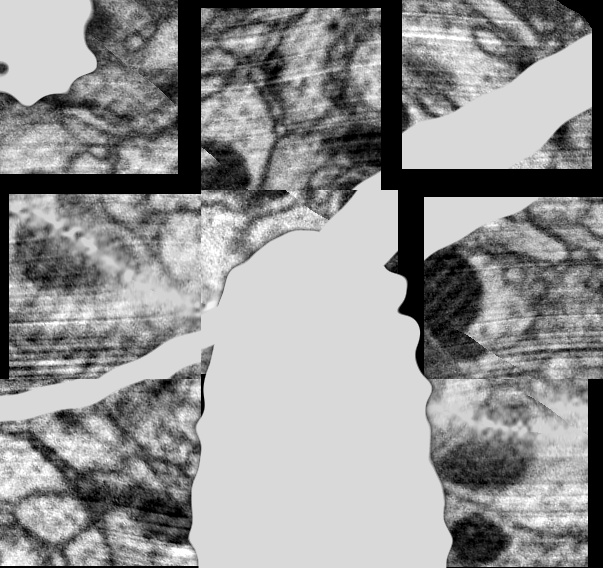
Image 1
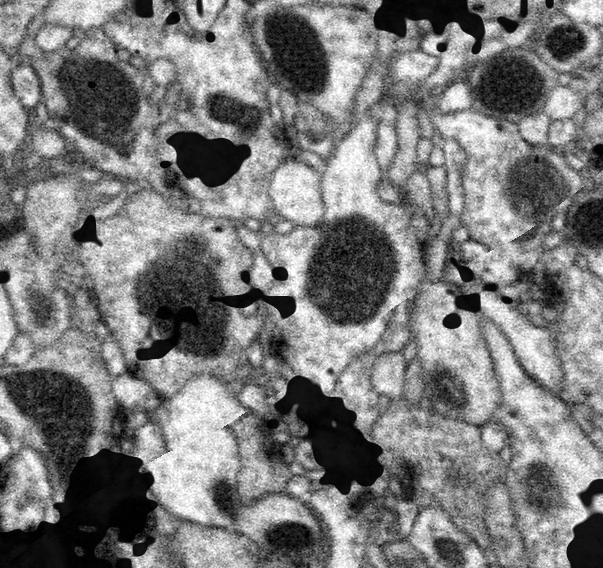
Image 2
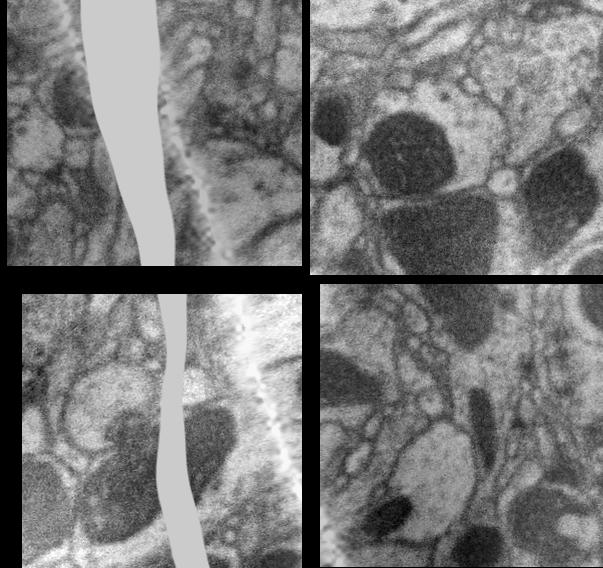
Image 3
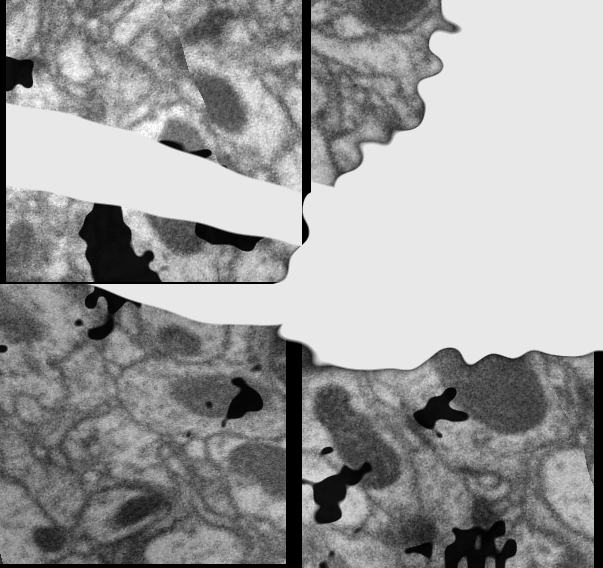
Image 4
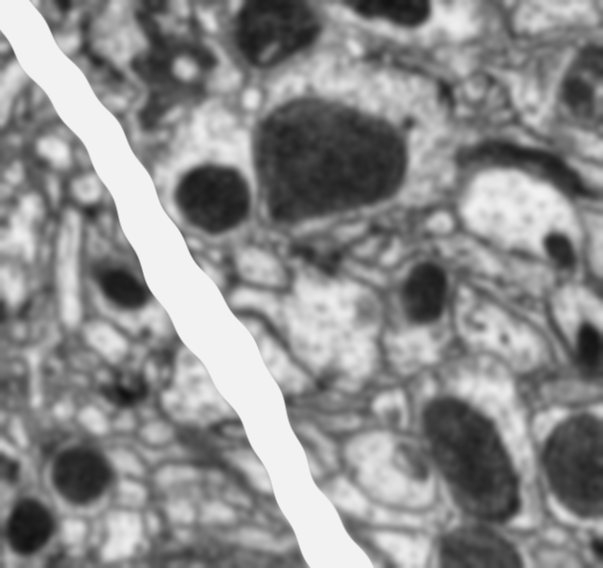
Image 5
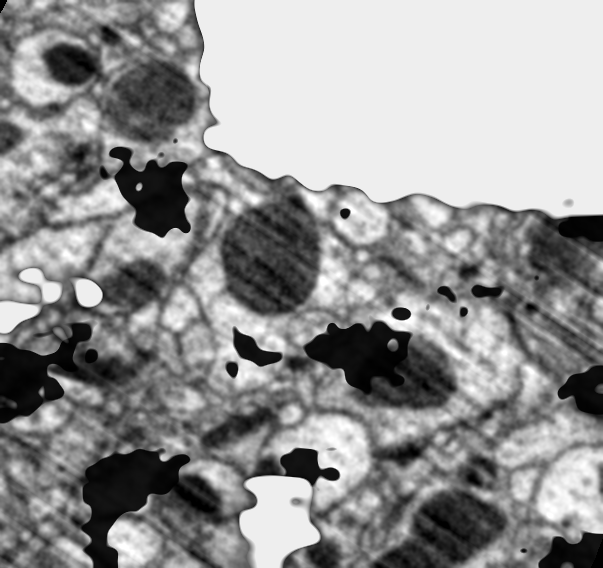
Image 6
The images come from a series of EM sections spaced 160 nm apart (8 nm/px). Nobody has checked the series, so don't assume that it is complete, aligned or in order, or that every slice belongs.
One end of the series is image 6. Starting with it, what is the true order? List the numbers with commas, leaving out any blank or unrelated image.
6, 2, 4, 5, 3, 1

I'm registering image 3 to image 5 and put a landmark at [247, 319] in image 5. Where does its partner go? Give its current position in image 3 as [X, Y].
[289, 181]

